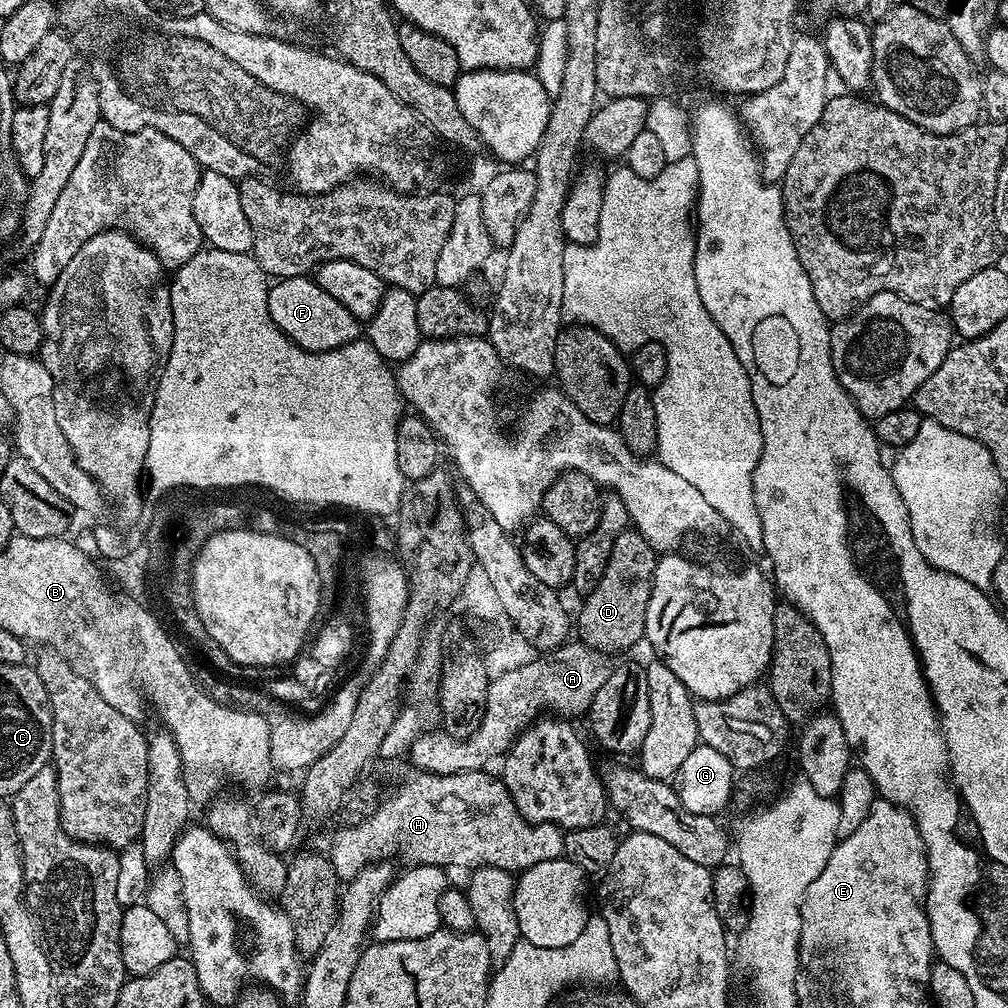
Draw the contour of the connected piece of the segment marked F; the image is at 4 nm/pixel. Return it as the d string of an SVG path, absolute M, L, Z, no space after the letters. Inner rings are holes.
M287 276L268 289L271 320L288 338L308 352L328 352L359 339L361 323L340 302L322 290L310 276Z

